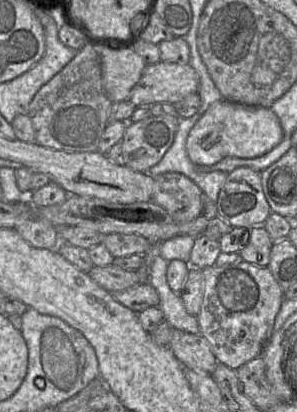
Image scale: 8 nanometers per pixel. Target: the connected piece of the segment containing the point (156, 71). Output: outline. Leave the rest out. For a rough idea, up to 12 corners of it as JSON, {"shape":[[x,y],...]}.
{"shape":[[190,64],[145,66],[128,101],[176,104],[197,93]]}

